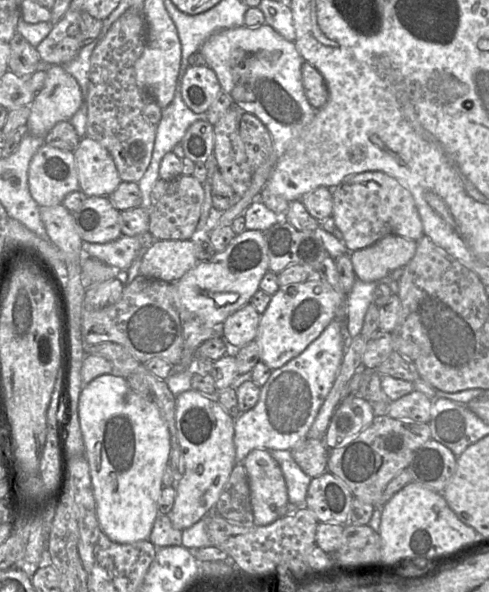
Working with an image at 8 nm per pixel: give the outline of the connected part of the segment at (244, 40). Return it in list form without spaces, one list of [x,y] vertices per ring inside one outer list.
[[[267,24],[258,28],[241,26],[221,30],[204,43],[199,52],[216,73],[222,91],[233,99],[233,106],[255,115],[269,130],[274,143],[274,153],[253,173],[249,189],[236,204],[225,211],[211,209],[201,233],[208,236],[217,228],[231,226],[234,219],[243,216],[250,204],[259,199],[278,160],[291,141],[313,120],[316,110],[304,92],[301,69],[305,60],[295,42],[284,39]]]

